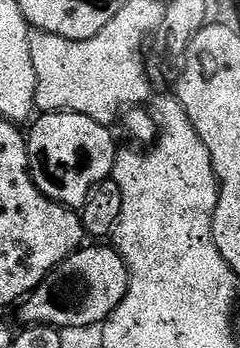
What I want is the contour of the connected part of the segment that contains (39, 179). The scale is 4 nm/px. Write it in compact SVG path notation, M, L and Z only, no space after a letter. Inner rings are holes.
M46 112L39 117L41 120L26 136L26 155L28 171L32 174L32 181L42 190L42 194L49 196L54 202L64 204L73 210L79 210L86 202L86 194L98 186L98 182L109 179L112 167L116 161L118 144L112 141L112 136L105 125L94 122L94 118L86 118L82 114L73 112Z

